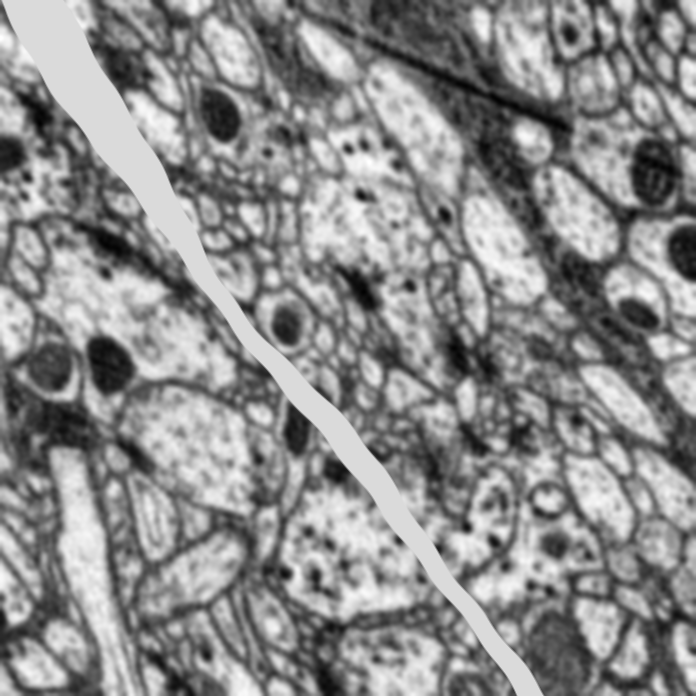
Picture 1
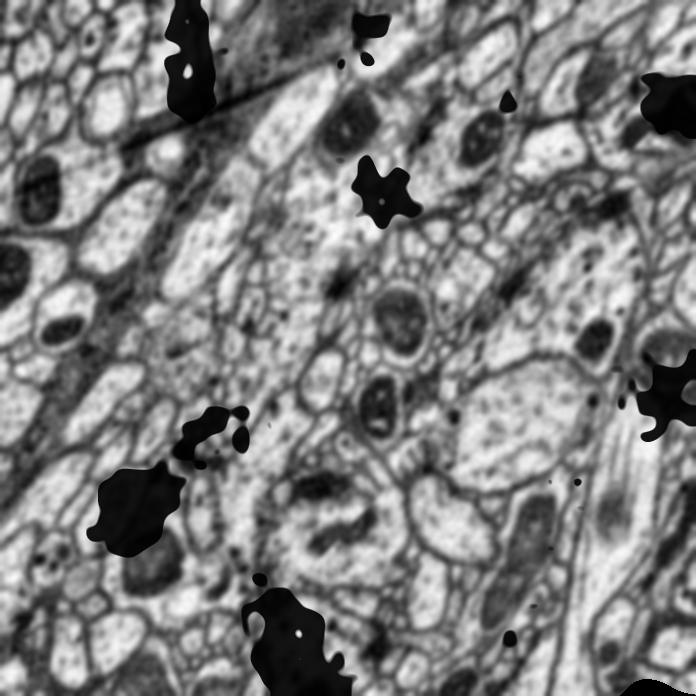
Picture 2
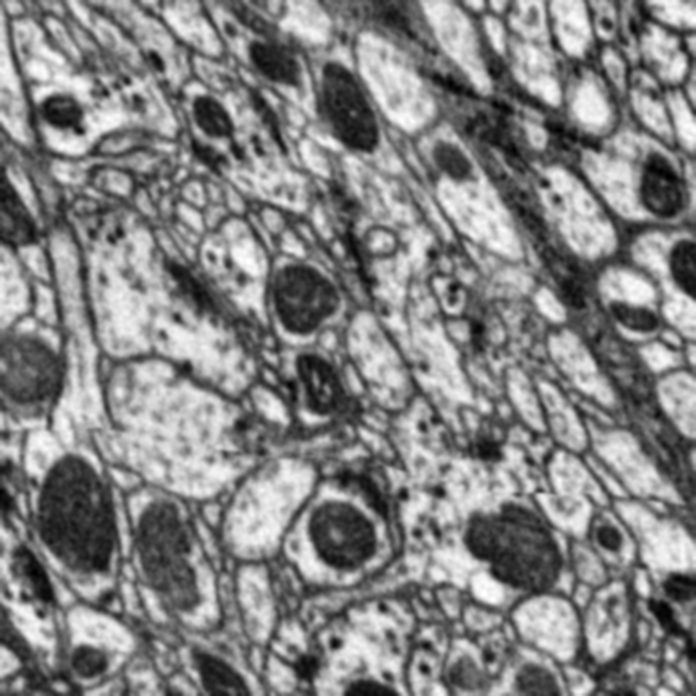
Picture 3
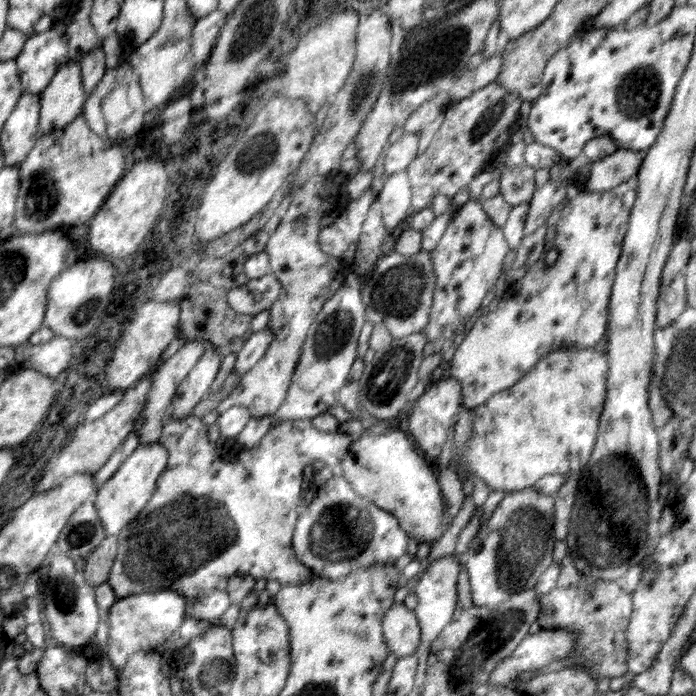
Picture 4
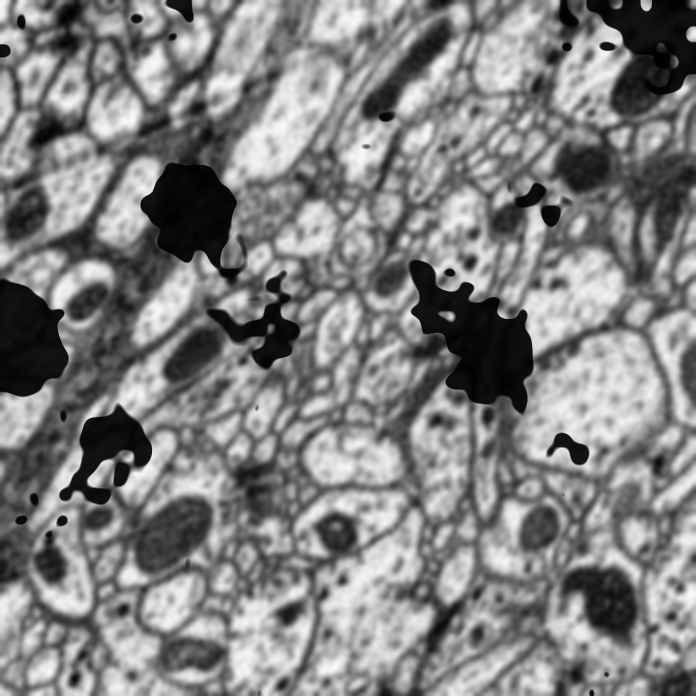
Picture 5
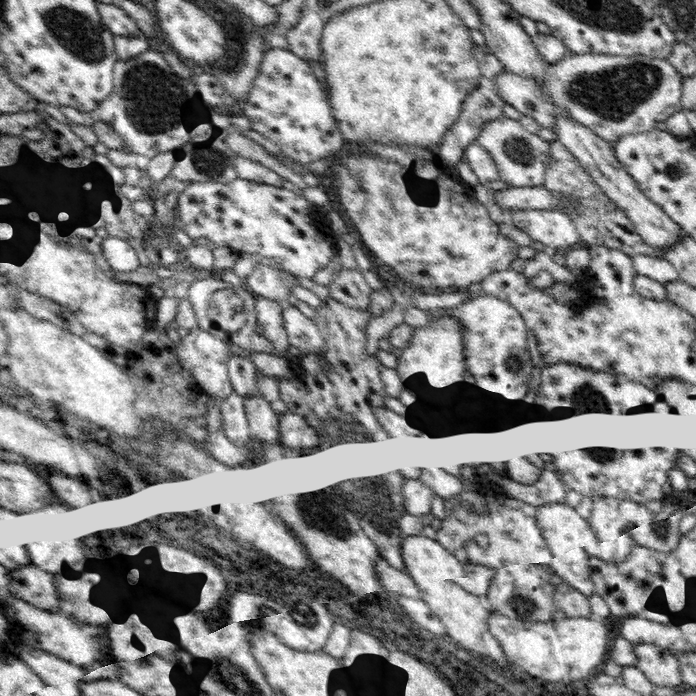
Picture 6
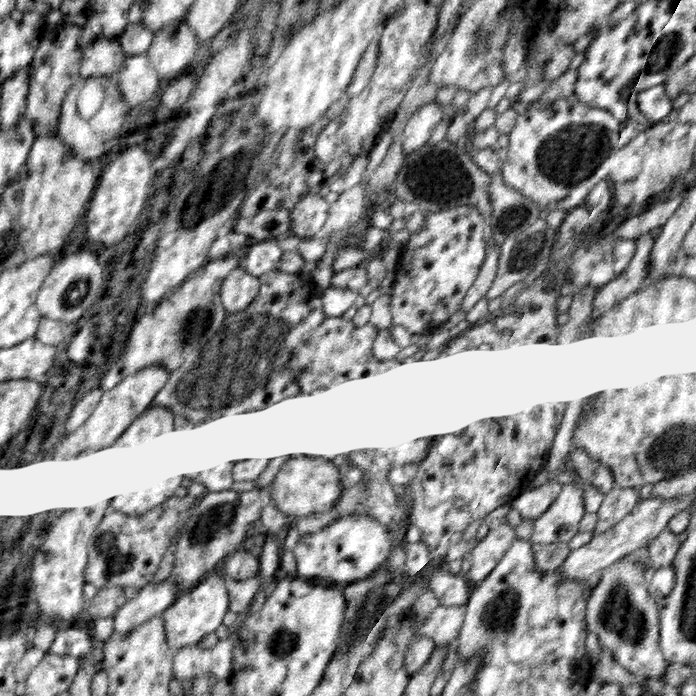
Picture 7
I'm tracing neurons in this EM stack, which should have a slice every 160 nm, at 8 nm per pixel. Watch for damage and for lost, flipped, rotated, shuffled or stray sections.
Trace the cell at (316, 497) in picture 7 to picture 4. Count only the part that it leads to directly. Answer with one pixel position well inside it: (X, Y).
(384, 468)

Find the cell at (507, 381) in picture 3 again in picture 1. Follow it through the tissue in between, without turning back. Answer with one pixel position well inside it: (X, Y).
(575, 435)

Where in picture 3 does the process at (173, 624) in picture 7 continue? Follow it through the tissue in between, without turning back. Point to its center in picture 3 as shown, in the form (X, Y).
(549, 622)

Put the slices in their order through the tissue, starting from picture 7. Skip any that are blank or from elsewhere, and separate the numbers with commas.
7, 6, 5, 4, 3, 2, 1

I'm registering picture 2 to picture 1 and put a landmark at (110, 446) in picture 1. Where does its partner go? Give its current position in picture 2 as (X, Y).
(591, 433)

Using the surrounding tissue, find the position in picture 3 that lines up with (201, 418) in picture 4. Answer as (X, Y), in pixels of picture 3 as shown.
(506, 419)

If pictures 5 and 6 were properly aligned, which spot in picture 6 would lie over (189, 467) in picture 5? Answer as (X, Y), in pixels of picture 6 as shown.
(446, 530)

